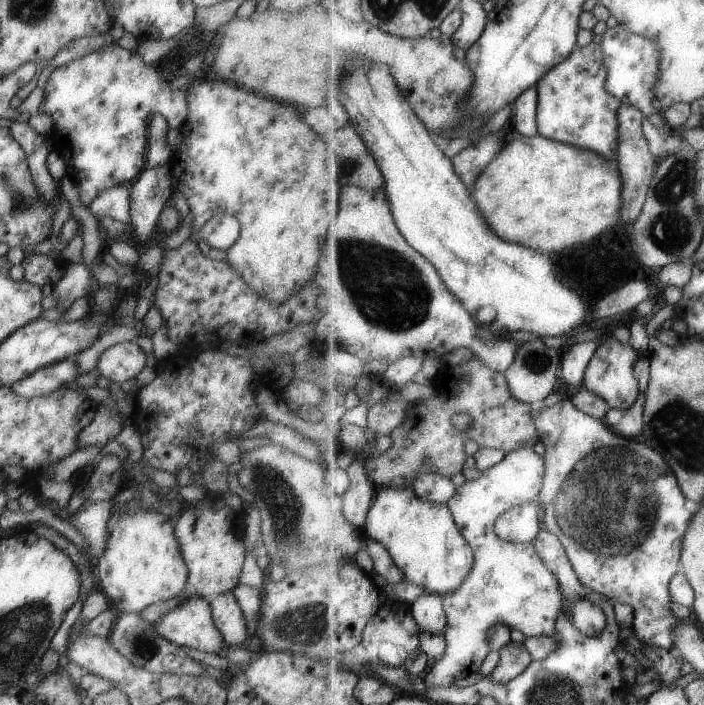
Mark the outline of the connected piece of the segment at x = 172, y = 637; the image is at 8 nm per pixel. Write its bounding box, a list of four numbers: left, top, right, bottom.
[152,595,226,654]

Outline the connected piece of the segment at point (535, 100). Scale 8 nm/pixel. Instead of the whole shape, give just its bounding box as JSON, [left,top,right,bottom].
[511,84,540,136]

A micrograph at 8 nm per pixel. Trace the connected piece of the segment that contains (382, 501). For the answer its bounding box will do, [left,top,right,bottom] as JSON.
[365,486,476,594]

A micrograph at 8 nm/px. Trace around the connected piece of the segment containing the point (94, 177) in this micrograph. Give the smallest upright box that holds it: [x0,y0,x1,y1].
[40,42,188,206]

